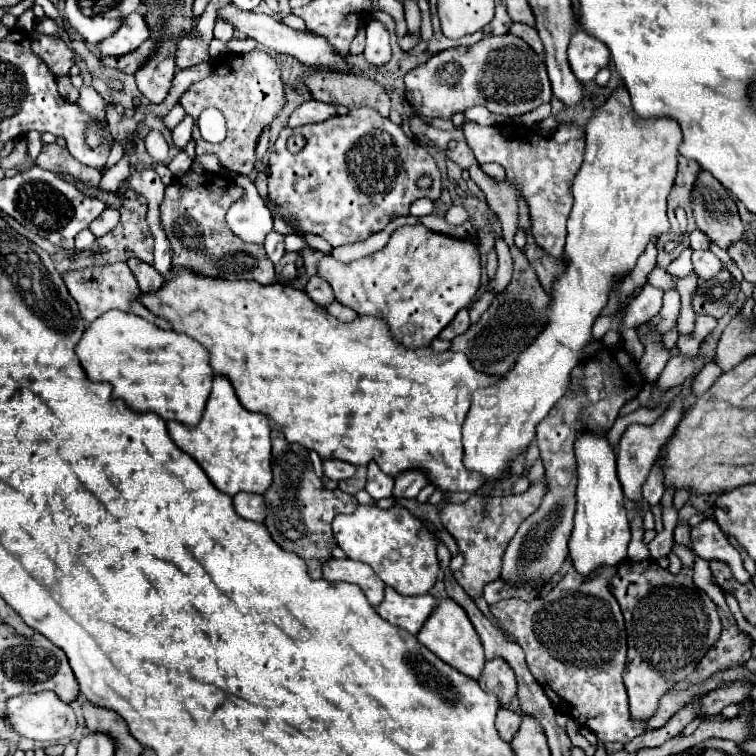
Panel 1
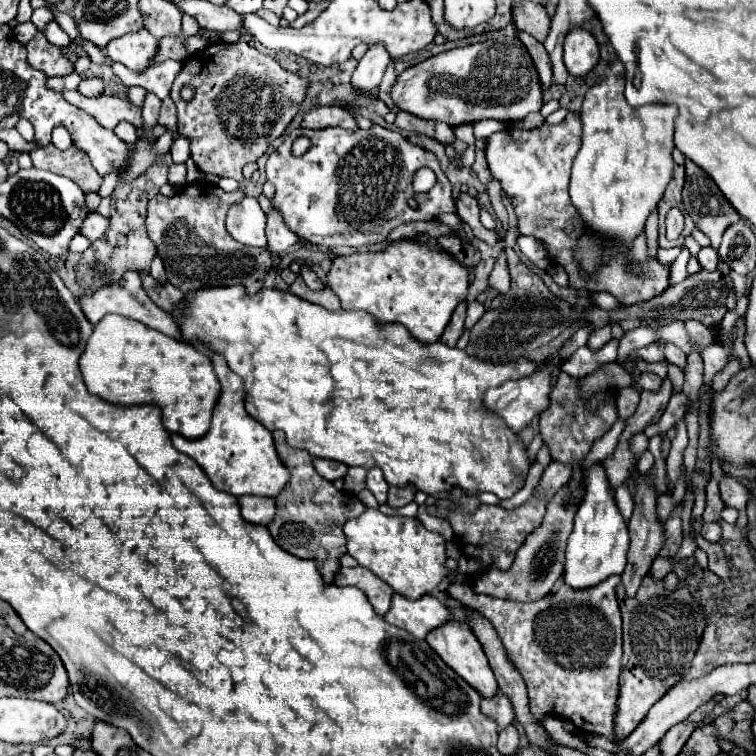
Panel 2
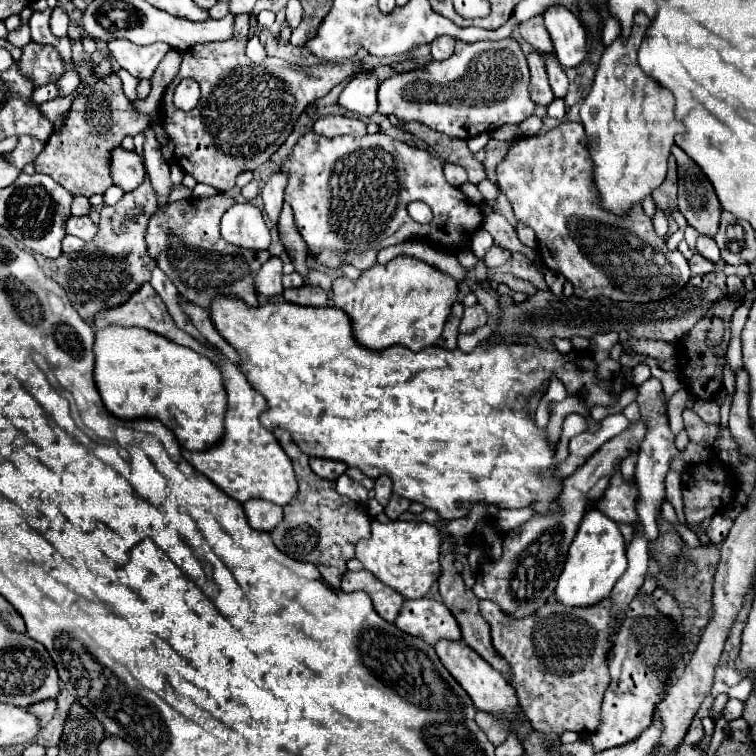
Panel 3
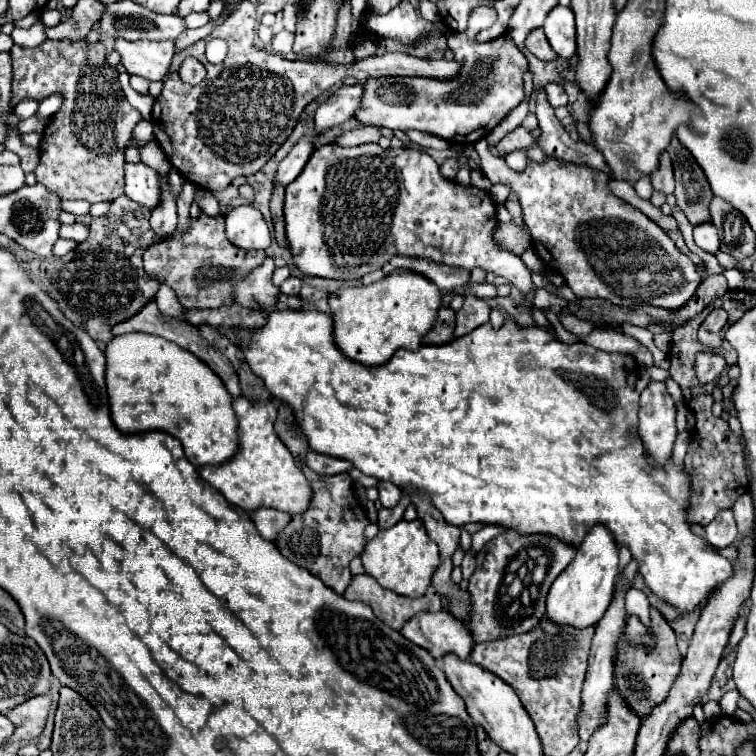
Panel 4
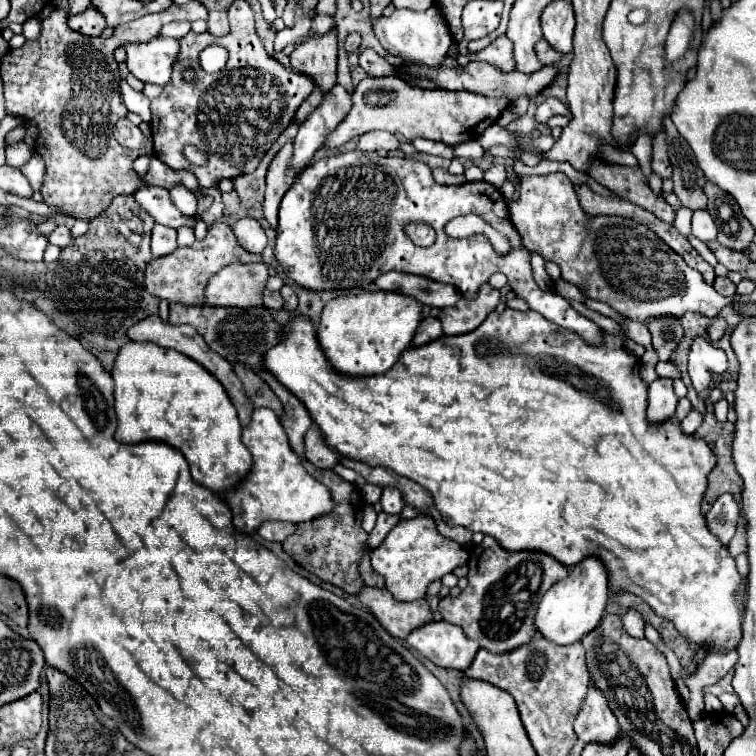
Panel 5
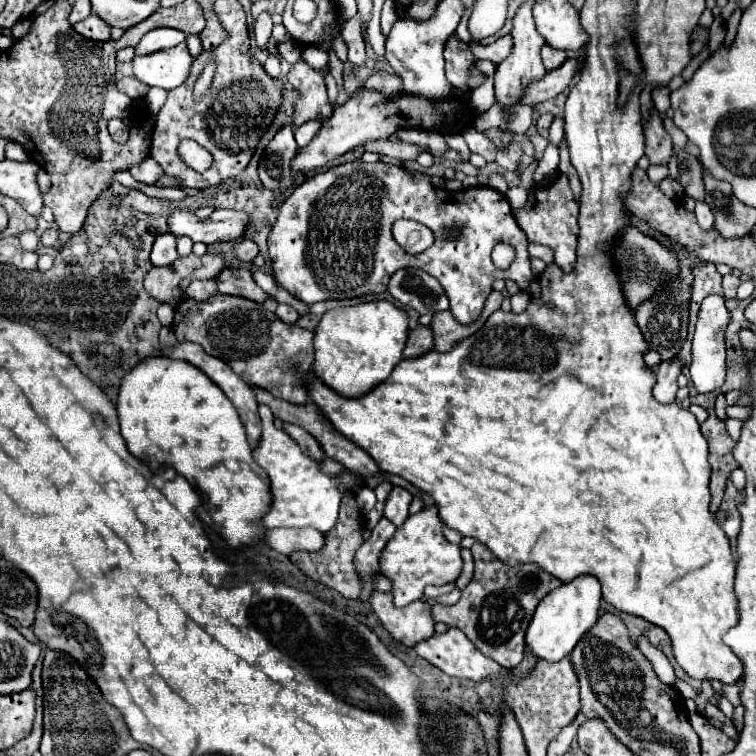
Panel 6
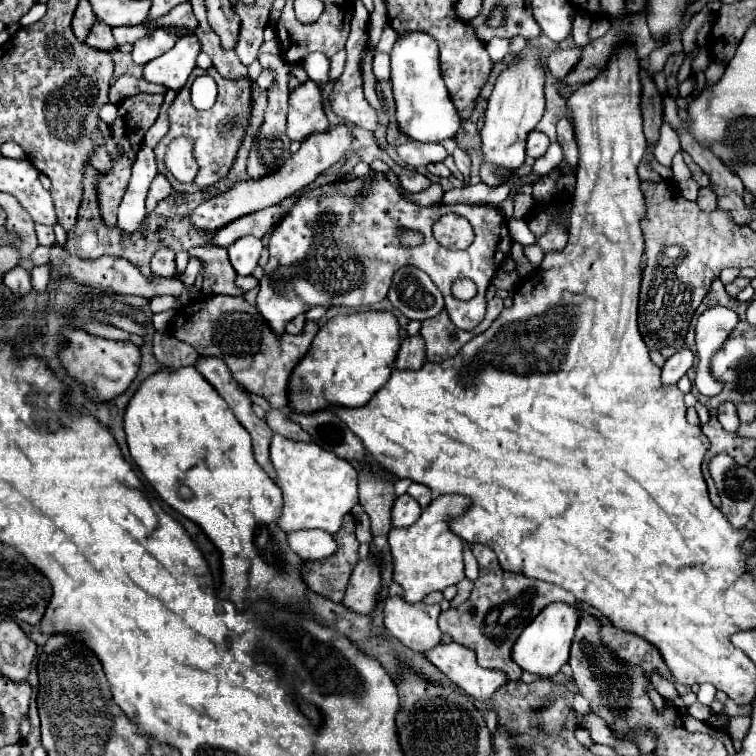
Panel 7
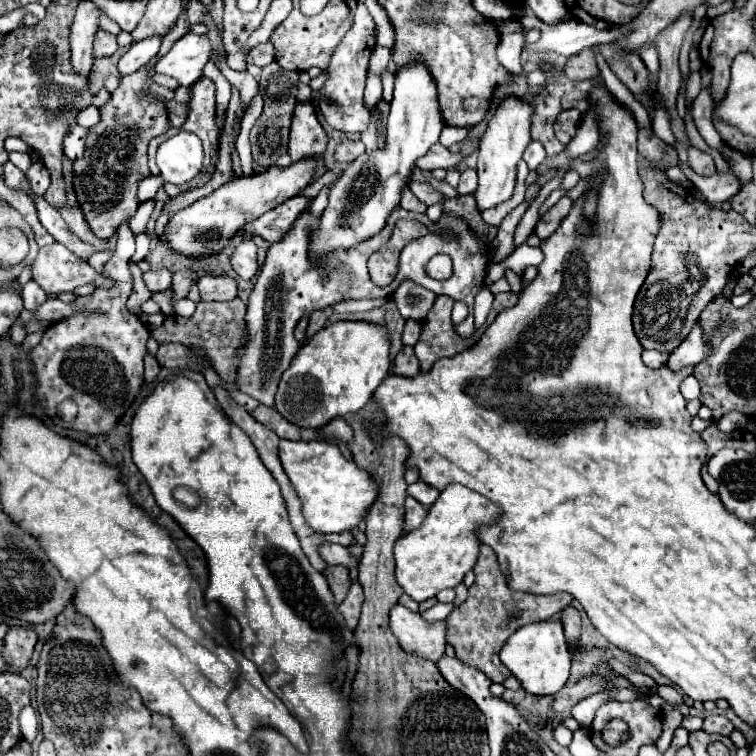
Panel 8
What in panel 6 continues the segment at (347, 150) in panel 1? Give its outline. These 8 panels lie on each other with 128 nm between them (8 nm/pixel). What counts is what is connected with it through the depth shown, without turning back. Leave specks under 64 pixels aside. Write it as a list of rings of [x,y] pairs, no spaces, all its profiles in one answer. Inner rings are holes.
[[[358,158],[358,160],[350,160],[350,162],[346,162],[346,164],[340,164],[340,166],[334,166],[334,168],[328,168],[328,170],[324,170],[324,172],[320,172],[320,174],[316,174],[316,176],[304,180],[298,188],[294,188],[294,192],[280,204],[280,208],[278,208],[278,220],[276,220],[276,224],[272,226],[272,232],[270,232],[270,236],[268,236],[268,250],[270,250],[270,260],[272,260],[272,268],[274,268],[274,278],[276,278],[276,282],[278,282],[282,288],[286,288],[292,296],[296,296],[298,300],[304,300],[306,304],[312,304],[312,302],[318,302],[318,300],[328,300],[328,298],[354,298],[354,296],[366,296],[366,294],[380,294],[380,292],[386,290],[388,280],[390,280],[390,276],[392,276],[396,270],[400,270],[400,268],[420,268],[420,270],[428,272],[430,276],[434,276],[434,278],[444,286],[446,296],[450,298],[450,310],[452,310],[454,318],[456,318],[458,322],[462,322],[462,324],[470,324],[470,322],[474,322],[474,320],[480,316],[482,306],[484,306],[484,300],[486,300],[488,294],[492,292],[492,282],[496,280],[496,274],[498,274],[498,278],[514,280],[514,282],[520,286],[522,292],[528,292],[530,296],[540,298],[540,284],[536,284],[536,276],[534,276],[532,270],[530,270],[528,244],[530,244],[530,242],[528,242],[528,238],[524,236],[522,228],[516,224],[516,218],[514,218],[514,214],[512,214],[512,206],[508,204],[506,196],[500,194],[496,188],[490,188],[490,186],[472,186],[472,188],[464,189],[464,191],[460,190],[455,192],[454,196],[454,194],[451,194],[448,190],[444,190],[444,188],[434,188],[430,176],[424,174],[424,172],[406,170],[404,166],[392,166],[392,164],[384,164],[384,162],[366,164],[366,162],[360,160],[360,158]],[[398,218],[414,218],[414,220],[426,224],[426,226],[434,232],[436,242],[434,242],[426,252],[422,252],[422,254],[418,254],[418,256],[408,254],[408,252],[394,240],[394,236],[392,236],[392,224],[394,224]],[[498,240],[504,240],[504,242],[508,242],[508,244],[512,244],[512,246],[516,248],[516,258],[514,258],[514,262],[510,264],[508,270],[498,270],[498,268],[492,264],[490,252],[492,252],[492,246],[494,246]]]

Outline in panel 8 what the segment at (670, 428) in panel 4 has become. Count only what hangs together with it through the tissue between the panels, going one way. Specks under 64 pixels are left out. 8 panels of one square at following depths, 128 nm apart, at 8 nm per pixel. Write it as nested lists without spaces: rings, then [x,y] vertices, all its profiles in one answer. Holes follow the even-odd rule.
[[[696,324],[692,328],[692,332],[686,336],[686,340],[670,354],[668,358],[668,368],[672,372],[678,372],[682,368],[688,368],[688,366],[694,366],[698,364],[700,360],[704,360],[708,356],[708,348],[710,344],[704,340],[702,336],[702,330],[700,326]]]

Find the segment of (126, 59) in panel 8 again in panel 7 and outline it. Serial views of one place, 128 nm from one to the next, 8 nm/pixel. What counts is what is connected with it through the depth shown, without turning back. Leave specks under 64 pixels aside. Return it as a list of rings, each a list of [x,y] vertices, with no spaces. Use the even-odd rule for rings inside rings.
[[[156,28],[154,32],[150,32],[148,36],[140,38],[134,44],[132,60],[142,66],[142,64],[146,64],[146,62],[162,56],[164,52],[168,52],[176,44],[176,40],[178,40],[176,34],[170,34],[164,28]]]

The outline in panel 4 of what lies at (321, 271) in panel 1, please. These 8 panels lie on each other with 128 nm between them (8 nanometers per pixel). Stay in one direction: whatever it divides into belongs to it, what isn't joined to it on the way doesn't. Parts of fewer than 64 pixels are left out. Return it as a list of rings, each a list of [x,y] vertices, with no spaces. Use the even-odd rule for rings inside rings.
[[[396,270],[370,286],[348,286],[328,298],[334,316],[334,338],[338,348],[352,360],[368,366],[388,362],[398,348],[418,350],[422,338],[432,330],[442,306],[440,288],[412,270]]]

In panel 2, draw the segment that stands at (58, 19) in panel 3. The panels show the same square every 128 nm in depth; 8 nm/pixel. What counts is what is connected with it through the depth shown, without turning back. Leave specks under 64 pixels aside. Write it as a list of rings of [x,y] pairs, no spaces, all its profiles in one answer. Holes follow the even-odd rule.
[[[54,20],[44,26],[42,34],[44,34],[52,44],[56,44],[56,46],[68,46],[68,44],[70,44],[70,36],[68,36],[68,34],[60,28],[60,24],[54,22]]]

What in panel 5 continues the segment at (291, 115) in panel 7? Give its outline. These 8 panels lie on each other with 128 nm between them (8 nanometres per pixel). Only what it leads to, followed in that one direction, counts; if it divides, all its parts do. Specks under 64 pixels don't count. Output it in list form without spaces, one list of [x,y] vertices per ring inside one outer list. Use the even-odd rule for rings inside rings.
[[[336,28],[326,34],[308,36],[306,42],[296,46],[290,54],[292,70],[312,76],[322,88],[330,90],[336,84],[336,58],[338,58],[338,36]]]

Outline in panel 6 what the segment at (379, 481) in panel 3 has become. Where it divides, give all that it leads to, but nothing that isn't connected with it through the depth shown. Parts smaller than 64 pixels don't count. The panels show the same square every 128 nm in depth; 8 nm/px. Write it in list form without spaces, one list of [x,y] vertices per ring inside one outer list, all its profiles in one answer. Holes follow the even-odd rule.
[[[394,486],[384,502],[384,516],[396,526],[404,524],[404,520],[408,518],[410,502],[412,502],[412,494],[400,486]]]

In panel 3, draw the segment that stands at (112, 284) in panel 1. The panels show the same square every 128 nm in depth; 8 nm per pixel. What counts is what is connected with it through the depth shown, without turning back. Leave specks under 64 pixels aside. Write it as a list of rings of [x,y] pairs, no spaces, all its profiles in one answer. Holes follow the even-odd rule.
[[[144,284],[144,288],[138,288],[124,304],[120,304],[120,308],[104,308],[104,310],[96,312],[96,320],[92,322],[92,326],[94,326],[96,330],[100,330],[100,328],[104,328],[104,326],[108,326],[108,324],[140,326],[140,328],[146,328],[146,330],[150,330],[150,332],[156,332],[156,334],[160,334],[160,336],[164,336],[164,338],[168,338],[168,340],[172,340],[172,342],[176,342],[176,344],[182,344],[182,346],[186,346],[186,348],[192,348],[192,350],[208,356],[212,362],[218,360],[218,356],[216,356],[214,352],[210,352],[208,348],[204,348],[200,342],[196,342],[192,336],[188,336],[186,332],[182,332],[182,330],[174,324],[172,316],[168,314],[166,304],[160,300],[160,296],[156,294],[156,290],[154,290],[150,284]]]

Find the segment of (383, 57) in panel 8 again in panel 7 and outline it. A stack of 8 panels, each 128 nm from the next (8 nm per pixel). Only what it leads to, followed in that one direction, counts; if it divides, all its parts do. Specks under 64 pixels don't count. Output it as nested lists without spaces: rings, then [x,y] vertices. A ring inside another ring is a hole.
[[[386,24],[386,26],[384,26],[384,30],[382,30],[382,38],[380,38],[380,42],[378,42],[376,50],[390,52],[390,50],[392,50],[392,46],[394,46],[394,42],[396,42],[396,38],[398,38],[398,34],[396,34],[396,32],[392,32],[390,24]]]

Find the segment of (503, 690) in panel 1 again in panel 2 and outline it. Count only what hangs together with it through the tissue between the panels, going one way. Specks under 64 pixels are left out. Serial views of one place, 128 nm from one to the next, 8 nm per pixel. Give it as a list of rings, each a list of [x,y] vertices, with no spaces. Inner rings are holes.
[[[496,692],[496,696],[492,698],[482,698],[482,712],[486,716],[492,716],[498,728],[504,728],[514,722],[512,704],[508,704],[508,696],[504,696],[504,692]]]

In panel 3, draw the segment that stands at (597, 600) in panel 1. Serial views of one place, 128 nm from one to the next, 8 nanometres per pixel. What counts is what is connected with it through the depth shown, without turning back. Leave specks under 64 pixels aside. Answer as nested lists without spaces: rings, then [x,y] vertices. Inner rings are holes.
[[[604,598],[592,608],[554,608],[554,612],[546,618],[536,612],[532,616],[524,616],[522,620],[512,620],[512,616],[504,616],[500,606],[492,604],[490,600],[480,600],[480,612],[492,628],[494,648],[512,666],[512,684],[532,728],[546,734],[548,740],[552,740],[554,734],[562,734],[564,730],[578,734],[594,732],[600,726],[600,704],[610,684],[606,660],[608,648],[612,648],[612,644],[608,644],[608,632],[612,632],[612,624],[616,624],[616,620],[612,620],[612,600]]]

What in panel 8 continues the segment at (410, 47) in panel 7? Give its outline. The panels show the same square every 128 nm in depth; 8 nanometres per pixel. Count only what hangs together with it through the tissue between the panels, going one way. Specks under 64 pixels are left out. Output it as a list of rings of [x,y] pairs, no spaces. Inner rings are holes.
[[[408,62],[400,66],[396,70],[390,114],[386,118],[386,146],[350,162],[332,186],[330,202],[322,212],[320,232],[314,232],[312,236],[312,258],[340,246],[350,248],[356,242],[378,234],[384,228],[388,214],[400,204],[400,190],[408,184],[416,160],[438,142],[442,130],[444,118],[430,68],[424,62]]]

